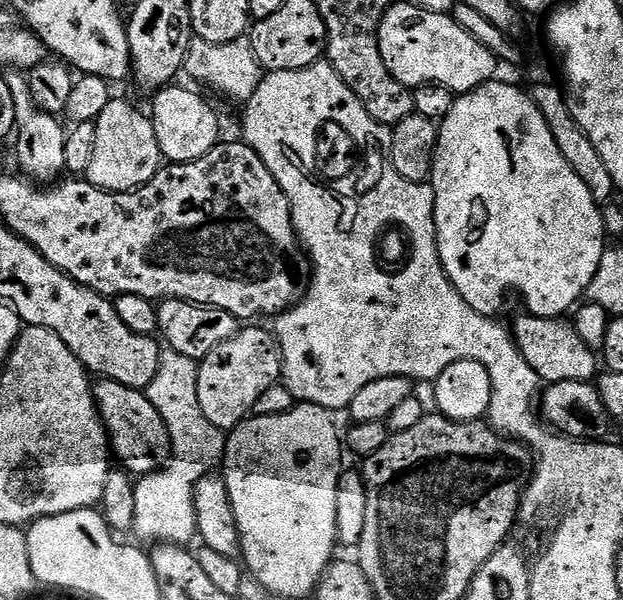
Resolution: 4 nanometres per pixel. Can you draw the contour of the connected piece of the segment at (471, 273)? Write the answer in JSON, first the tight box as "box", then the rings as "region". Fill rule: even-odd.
{"box":[430,78,606,317],"region":[[[500,78],[493,79],[473,92],[457,95],[454,106],[446,118],[439,121],[436,152],[432,158],[432,172],[430,183],[436,199],[436,245],[444,272],[450,282],[466,298],[466,302],[478,314],[495,317],[500,307],[509,303],[506,293],[509,290],[524,292],[523,307],[533,316],[558,316],[563,317],[571,313],[581,303],[591,279],[598,271],[598,266],[606,249],[606,235],[601,216],[601,205],[586,190],[586,182],[574,174],[570,162],[562,158],[562,150],[558,150],[558,142],[554,142],[554,134],[550,134],[550,126],[546,126],[546,118],[532,101],[531,95],[512,84],[503,84]]]}

